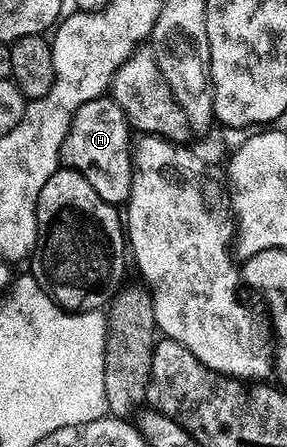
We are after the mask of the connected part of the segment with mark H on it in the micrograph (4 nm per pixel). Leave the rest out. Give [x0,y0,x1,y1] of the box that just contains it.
[60,96,132,207]

